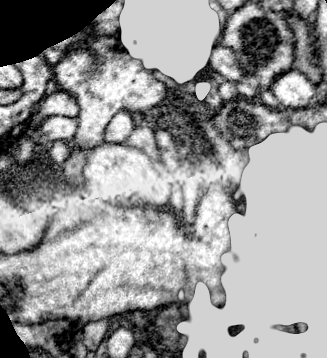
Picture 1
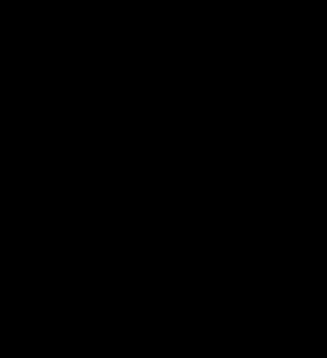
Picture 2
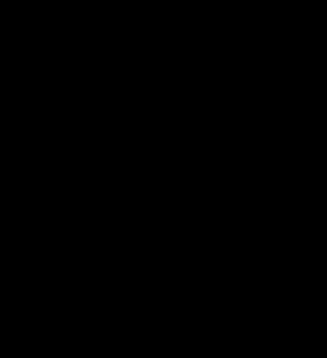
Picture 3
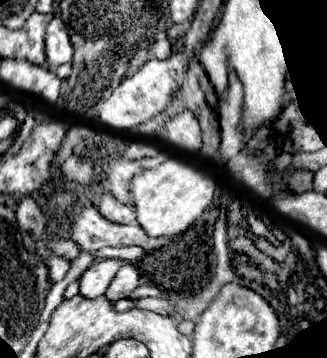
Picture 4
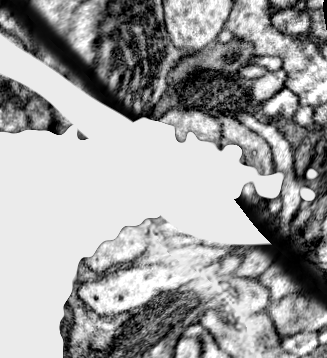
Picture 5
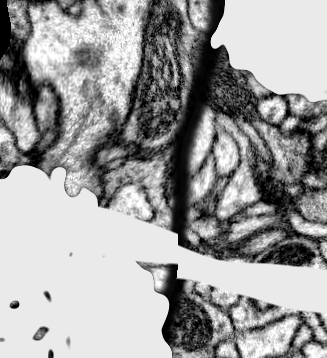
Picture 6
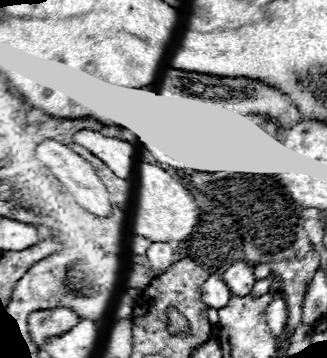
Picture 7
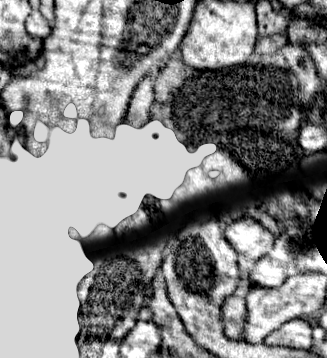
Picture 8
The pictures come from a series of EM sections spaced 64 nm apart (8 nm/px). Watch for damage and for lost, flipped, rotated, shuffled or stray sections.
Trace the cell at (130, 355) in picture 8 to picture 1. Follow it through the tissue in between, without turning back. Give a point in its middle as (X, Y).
(294, 88)

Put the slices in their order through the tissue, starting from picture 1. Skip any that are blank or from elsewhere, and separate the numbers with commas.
1, 4, 5, 6, 7, 8

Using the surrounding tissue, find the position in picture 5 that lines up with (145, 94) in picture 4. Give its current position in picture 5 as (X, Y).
(124, 286)

